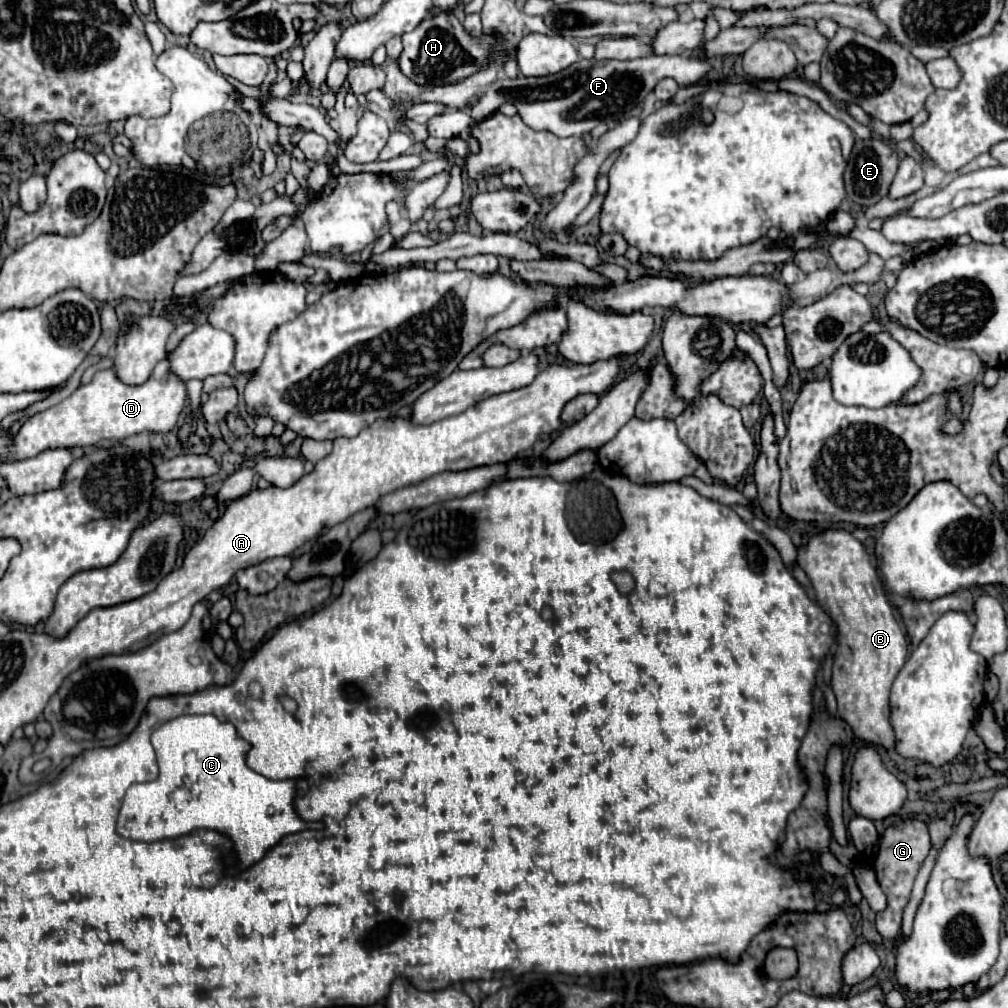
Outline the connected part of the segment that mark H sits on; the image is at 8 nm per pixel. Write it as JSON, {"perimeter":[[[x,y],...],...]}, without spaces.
{"perimeter":[[[451,11],[429,13],[411,33],[403,35],[399,67],[419,85],[449,85],[469,77],[479,69],[485,69],[489,63],[489,49],[503,41],[505,39],[497,35],[473,39],[469,33],[465,33],[463,25]]]}

